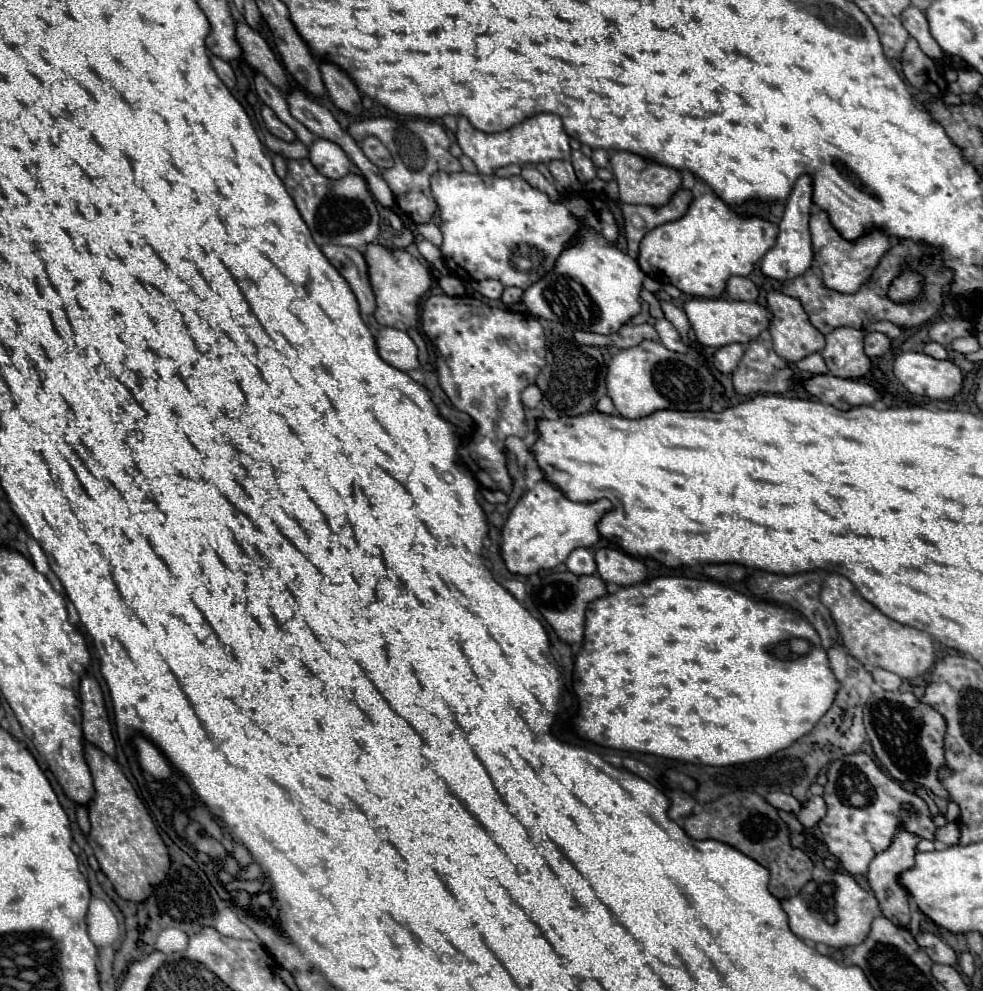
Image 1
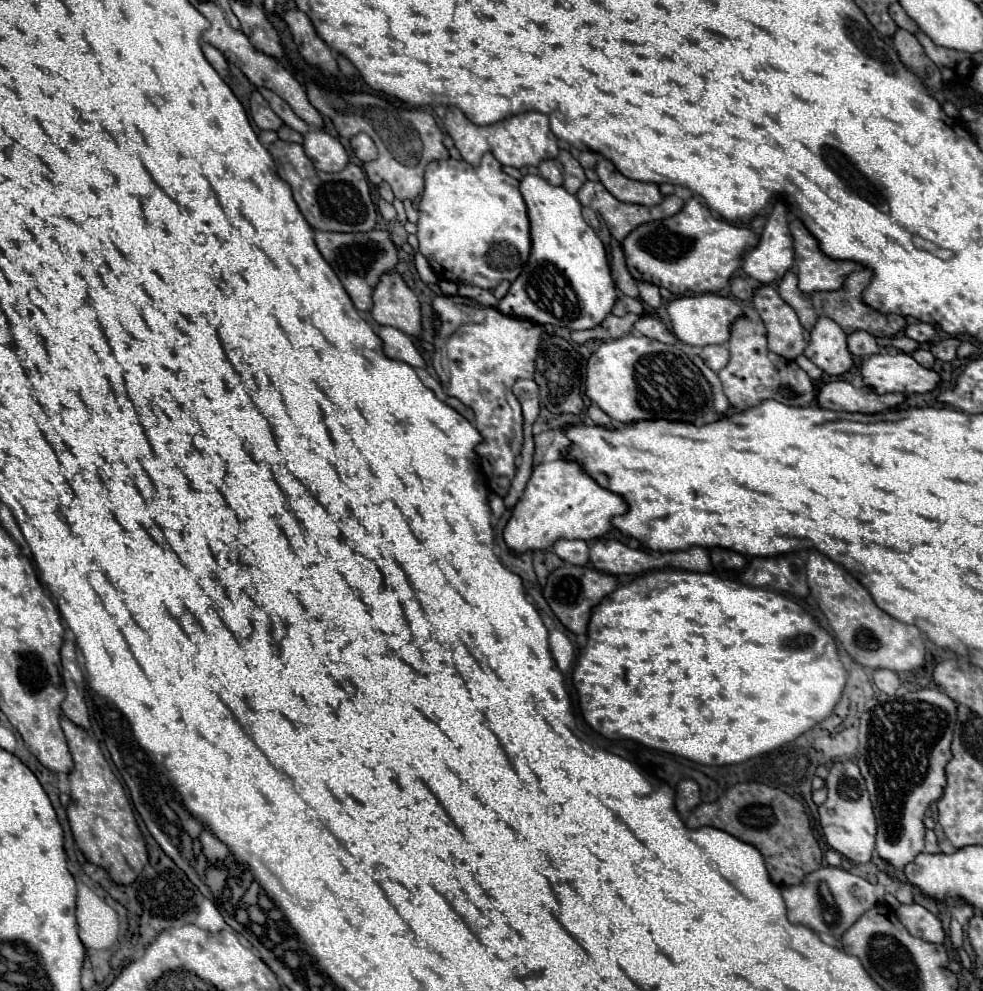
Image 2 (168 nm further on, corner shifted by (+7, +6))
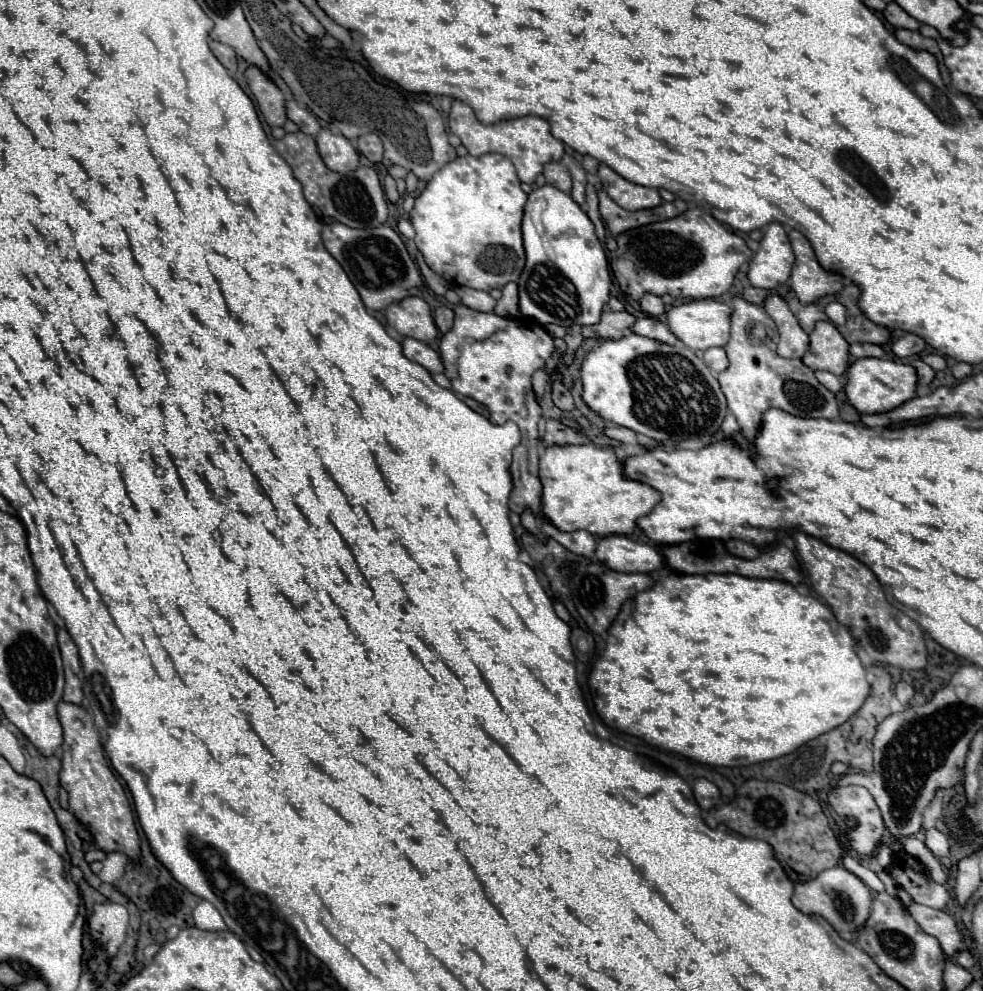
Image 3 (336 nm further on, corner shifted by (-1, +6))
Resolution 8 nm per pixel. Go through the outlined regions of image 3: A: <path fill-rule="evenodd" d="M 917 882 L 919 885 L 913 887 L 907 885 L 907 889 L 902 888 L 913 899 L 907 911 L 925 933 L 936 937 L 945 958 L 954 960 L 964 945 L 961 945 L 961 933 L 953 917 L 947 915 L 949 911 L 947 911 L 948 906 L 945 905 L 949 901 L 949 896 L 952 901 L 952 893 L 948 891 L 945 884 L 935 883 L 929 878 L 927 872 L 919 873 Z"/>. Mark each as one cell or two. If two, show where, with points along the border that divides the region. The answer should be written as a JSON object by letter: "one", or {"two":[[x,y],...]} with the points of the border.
{"A":{"two":[[913,902],[916,901],[938,910],[946,910]]}}

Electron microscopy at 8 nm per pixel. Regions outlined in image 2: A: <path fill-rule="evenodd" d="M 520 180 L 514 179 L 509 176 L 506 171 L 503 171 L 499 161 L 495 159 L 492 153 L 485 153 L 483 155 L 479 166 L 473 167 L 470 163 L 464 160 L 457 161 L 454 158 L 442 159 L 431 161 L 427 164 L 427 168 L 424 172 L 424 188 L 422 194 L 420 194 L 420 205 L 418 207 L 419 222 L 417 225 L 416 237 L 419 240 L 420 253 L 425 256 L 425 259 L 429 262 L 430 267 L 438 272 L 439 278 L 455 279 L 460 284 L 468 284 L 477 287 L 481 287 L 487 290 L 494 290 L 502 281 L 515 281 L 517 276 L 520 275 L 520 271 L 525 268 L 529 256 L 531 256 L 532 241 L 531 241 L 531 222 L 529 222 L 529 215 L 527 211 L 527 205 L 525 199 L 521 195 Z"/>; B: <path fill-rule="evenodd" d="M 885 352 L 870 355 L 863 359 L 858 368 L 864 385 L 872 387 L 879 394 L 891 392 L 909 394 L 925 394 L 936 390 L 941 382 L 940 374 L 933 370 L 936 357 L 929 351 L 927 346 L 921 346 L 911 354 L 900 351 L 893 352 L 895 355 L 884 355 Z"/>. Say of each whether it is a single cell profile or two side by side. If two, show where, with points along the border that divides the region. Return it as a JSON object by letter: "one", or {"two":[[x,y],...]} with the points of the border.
{"A":"one","B":{"two":[[909,354],[920,364],[931,368]]}}

